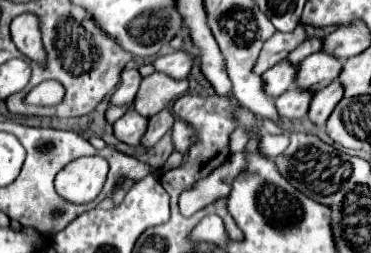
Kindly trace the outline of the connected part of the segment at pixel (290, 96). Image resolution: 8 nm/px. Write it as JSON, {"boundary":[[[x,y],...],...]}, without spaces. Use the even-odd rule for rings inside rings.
{"boundary":[[[300,87],[288,89],[284,95],[276,99],[278,113],[286,119],[304,119],[308,115],[308,107],[314,91],[304,91]]]}

